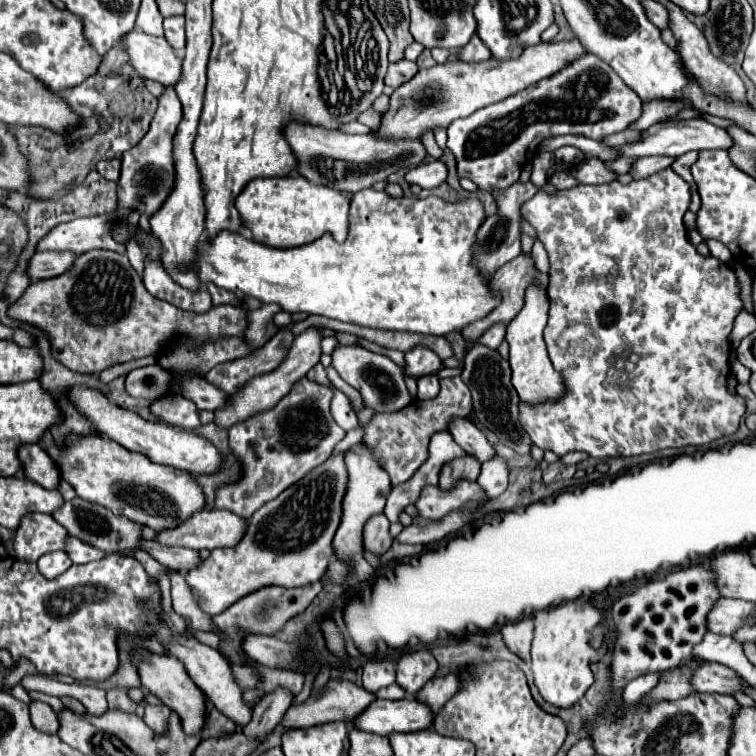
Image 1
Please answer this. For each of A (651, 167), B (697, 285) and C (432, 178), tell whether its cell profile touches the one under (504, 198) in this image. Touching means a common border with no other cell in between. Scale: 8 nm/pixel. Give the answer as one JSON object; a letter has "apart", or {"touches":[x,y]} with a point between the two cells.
{"A":"apart","B":{"touches":[531,198]},"C":"apart"}

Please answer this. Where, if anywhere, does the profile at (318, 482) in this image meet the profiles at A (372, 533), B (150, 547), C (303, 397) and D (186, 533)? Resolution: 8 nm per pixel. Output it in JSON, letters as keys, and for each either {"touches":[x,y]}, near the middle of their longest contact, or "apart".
{"A":"apart","B":{"touches":[194,568]},"C":{"touches":[289,486]},"D":{"touches":[238,542]}}

